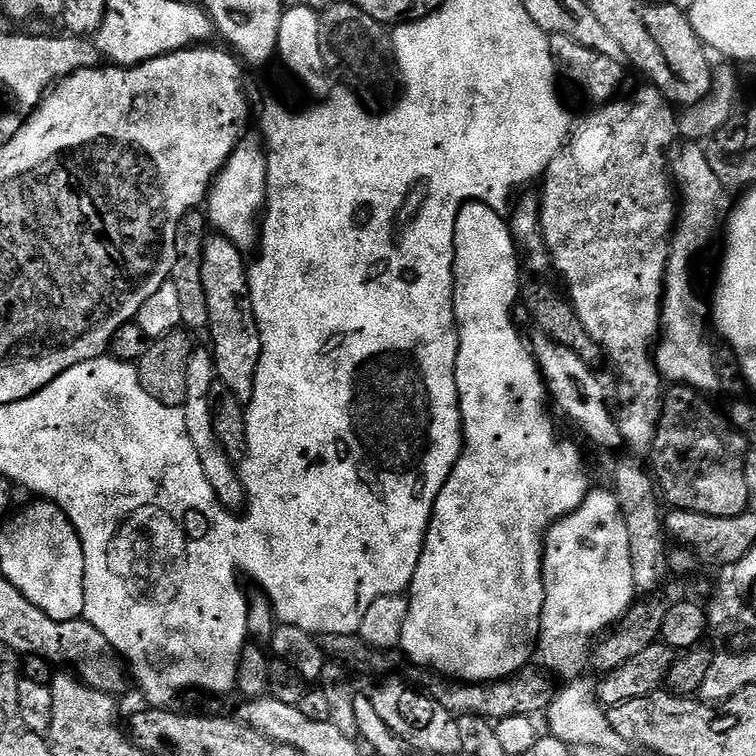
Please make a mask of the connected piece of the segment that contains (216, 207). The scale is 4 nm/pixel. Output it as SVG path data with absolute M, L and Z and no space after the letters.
M241 139L224 169L212 181L206 201L207 223L219 235L225 236L242 250L255 249L258 244L258 225L262 220L264 203L268 201L268 157L263 143Z

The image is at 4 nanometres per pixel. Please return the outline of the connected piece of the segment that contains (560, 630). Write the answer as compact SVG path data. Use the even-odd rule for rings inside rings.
M589 491L588 499L582 501L578 510L548 529L544 554L544 614L538 641L539 655L540 652L544 655L543 667L556 673L571 664L587 665L594 644L592 636L599 637L619 624L637 599L636 595L630 534L626 534L624 513L620 511L615 491Z

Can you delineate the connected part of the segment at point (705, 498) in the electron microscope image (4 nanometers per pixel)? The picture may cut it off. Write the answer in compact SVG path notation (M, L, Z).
M672 384L665 391L664 410L660 413L660 425L656 427L656 437L650 449L650 471L663 499L668 499L673 509L685 508L698 514L710 514L714 518L734 518L749 511L744 463L750 445L747 438L728 421L727 415L721 409L719 412L708 400L711 399L705 393L687 384Z

